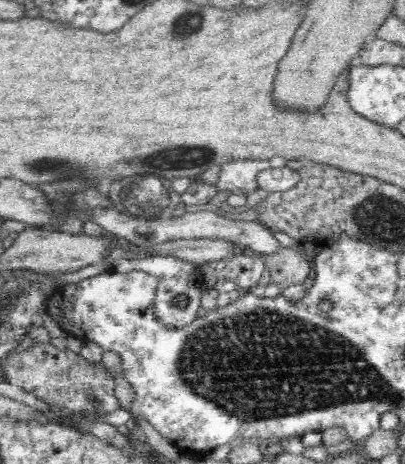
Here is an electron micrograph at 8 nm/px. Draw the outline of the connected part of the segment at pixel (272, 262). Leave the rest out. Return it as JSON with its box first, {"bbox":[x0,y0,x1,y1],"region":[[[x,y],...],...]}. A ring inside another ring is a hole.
{"bbox":[265,247,310,289],"region":[[[303,247],[282,248],[278,254],[265,255],[265,266],[274,282],[283,289],[302,285],[306,282],[310,270],[310,258],[304,253]]]}

